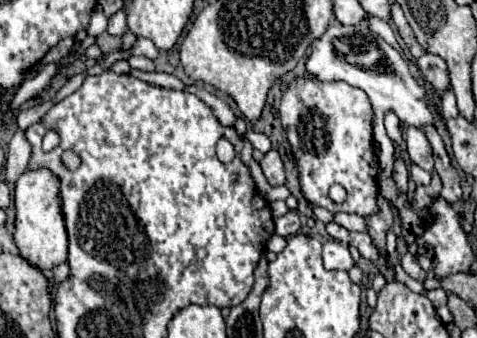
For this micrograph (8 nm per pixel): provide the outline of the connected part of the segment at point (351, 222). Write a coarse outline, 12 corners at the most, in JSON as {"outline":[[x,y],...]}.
{"outline":[[336,212],[334,222],[352,232],[366,232],[358,214]]}

